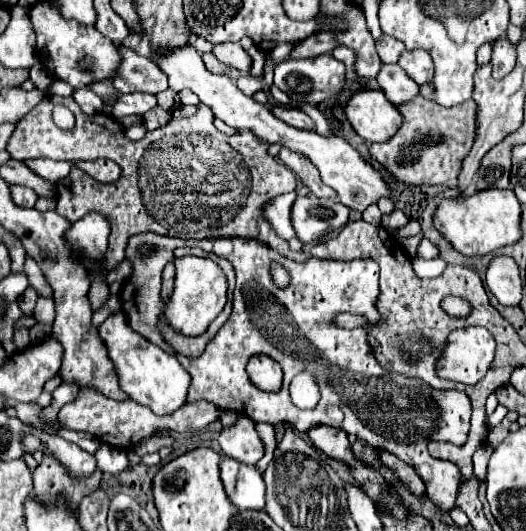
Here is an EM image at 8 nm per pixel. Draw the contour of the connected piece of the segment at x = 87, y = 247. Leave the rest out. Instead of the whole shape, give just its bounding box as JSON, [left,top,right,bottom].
[68,213,110,257]

